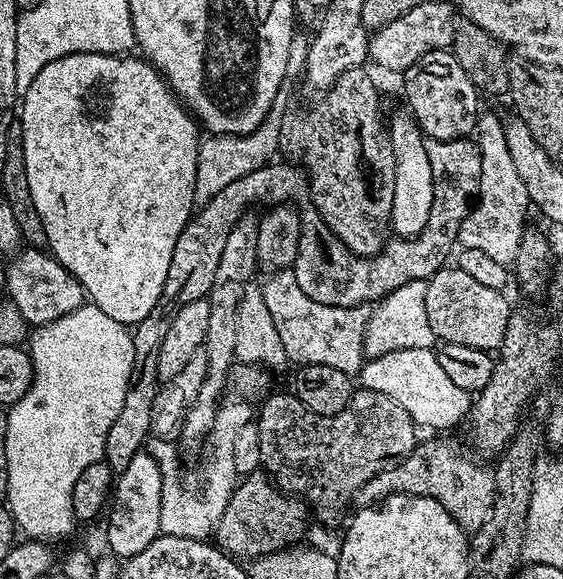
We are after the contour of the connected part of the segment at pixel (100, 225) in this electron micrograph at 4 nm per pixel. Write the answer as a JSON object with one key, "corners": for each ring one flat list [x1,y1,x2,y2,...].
{"corners":[[76,52,74,55,62,56,58,60,54,60,48,65,44,65,44,69,40,69,40,73,36,73,36,81,32,81,32,85,21,96,20,99,20,122,22,124,22,144,24,145,24,169,30,171,28,177,28,189,32,189,32,205,36,205,36,213,40,213,40,221,44,221,44,233,46,234,46,247,49,254,54,256,63,266,71,272,78,280,83,291,88,296,89,302,94,303,93,306,97,310,108,313,108,317,112,317,112,321,124,323,127,325,136,325,140,321,144,321,144,317,148,317,148,313,152,313,152,309,158,306,158,298,162,296,164,289,164,281,168,277,168,265,172,261,172,249,176,249,176,241,180,237,180,233,186,228,187,223,191,222,192,214,190,210,195,210,196,204,194,200,194,186,196,185,196,163,198,148,200,144,199,124,191,117,191,114,176,100,172,91,167,87,165,80,145,58,128,59,121,54,114,55,97,55,95,52]]}

